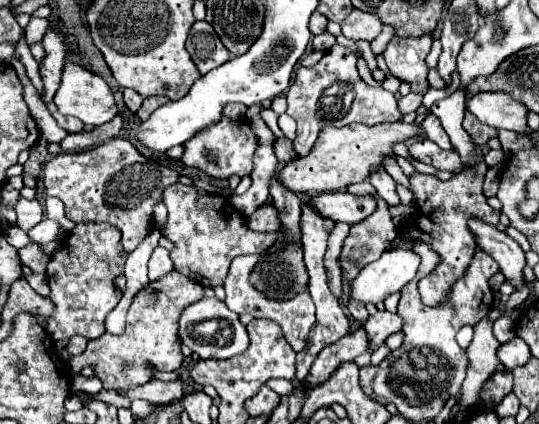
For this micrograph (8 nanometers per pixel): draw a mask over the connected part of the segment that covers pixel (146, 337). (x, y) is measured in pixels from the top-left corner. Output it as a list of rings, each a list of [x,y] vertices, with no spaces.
[[[173,270],[165,278],[147,284],[131,302],[127,312],[127,330],[121,336],[103,334],[97,340],[89,340],[87,348],[79,356],[69,358],[69,370],[71,374],[79,374],[79,368],[93,366],[95,376],[103,382],[103,388],[119,390],[129,388],[137,384],[145,384],[151,380],[153,372],[147,370],[147,364],[153,364],[157,370],[179,370],[183,362],[183,354],[179,350],[179,316],[185,310],[185,306],[201,300],[203,288],[189,280],[187,276]]]

